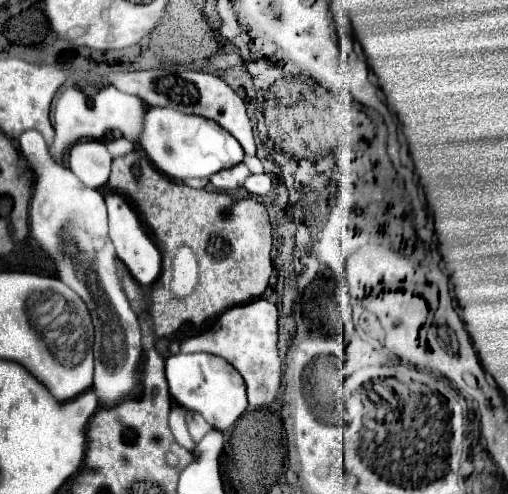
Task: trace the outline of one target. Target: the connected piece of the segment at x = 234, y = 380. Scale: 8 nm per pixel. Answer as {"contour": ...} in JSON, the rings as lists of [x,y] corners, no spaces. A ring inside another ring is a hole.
{"contour":[[[176,354],[166,358],[166,378],[170,396],[184,408],[200,412],[204,420],[216,430],[228,430],[246,412],[246,384],[244,378],[224,358],[214,354]]]}

